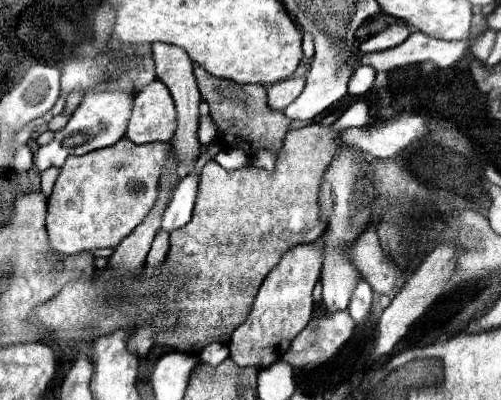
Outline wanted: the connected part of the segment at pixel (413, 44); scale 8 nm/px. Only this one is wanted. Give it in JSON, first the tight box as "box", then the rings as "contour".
{"box":[361,31,469,71],"contour":[[[415,31],[409,35],[409,41],[387,51],[367,53],[361,59],[361,63],[371,65],[377,71],[391,71],[391,69],[415,65],[421,61],[433,61],[435,65],[445,69],[457,63],[467,49],[469,49],[467,41],[443,41],[443,39],[435,39]]]}

